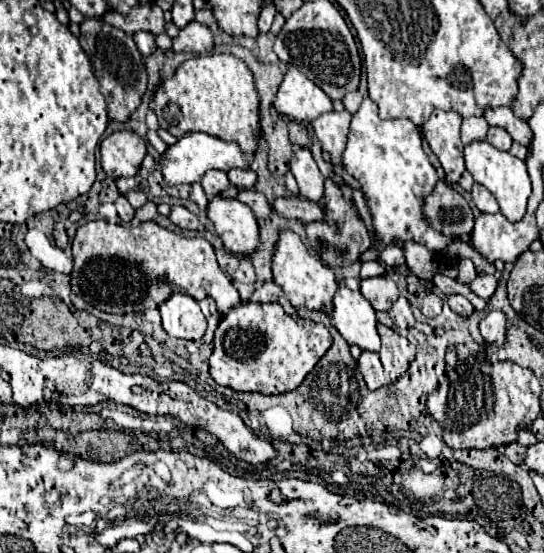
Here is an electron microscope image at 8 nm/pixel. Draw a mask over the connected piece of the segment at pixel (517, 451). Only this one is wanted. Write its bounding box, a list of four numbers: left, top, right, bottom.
[504,443,526,463]

